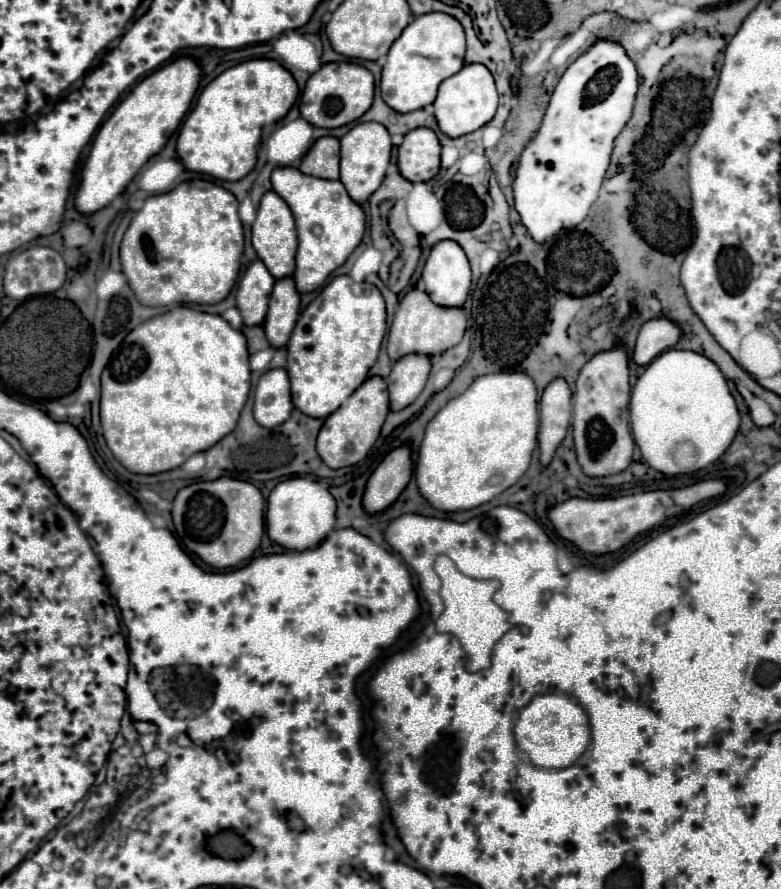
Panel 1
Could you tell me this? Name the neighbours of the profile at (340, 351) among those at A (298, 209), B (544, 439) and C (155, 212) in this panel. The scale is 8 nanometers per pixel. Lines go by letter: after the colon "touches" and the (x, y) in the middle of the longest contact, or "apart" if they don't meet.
A: touches (323, 284)
B: apart
C: apart

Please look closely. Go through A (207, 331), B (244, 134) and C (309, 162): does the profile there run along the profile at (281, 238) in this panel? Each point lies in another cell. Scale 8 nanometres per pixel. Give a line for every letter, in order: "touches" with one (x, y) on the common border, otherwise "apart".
A: apart
B: apart
C: apart

